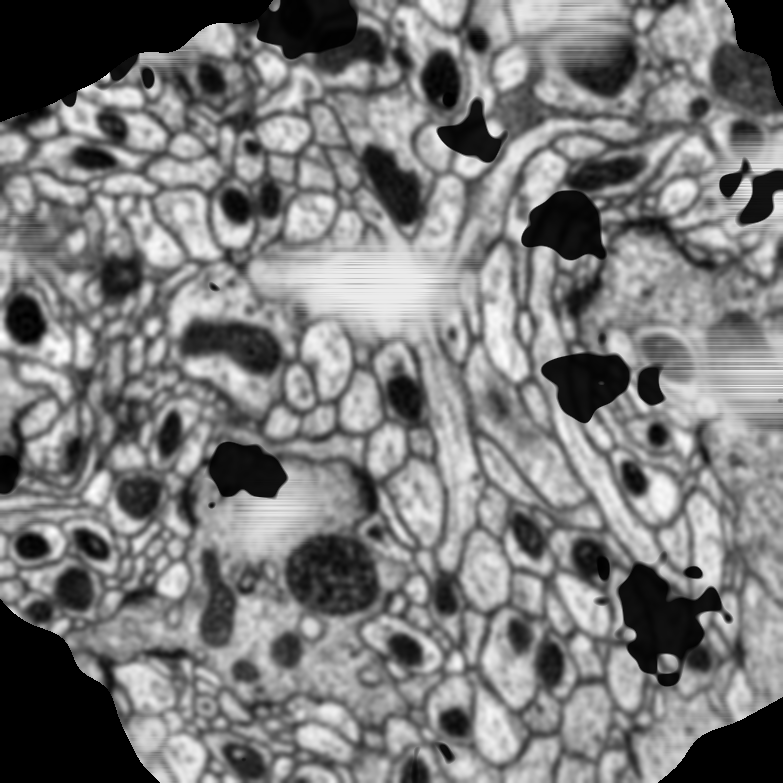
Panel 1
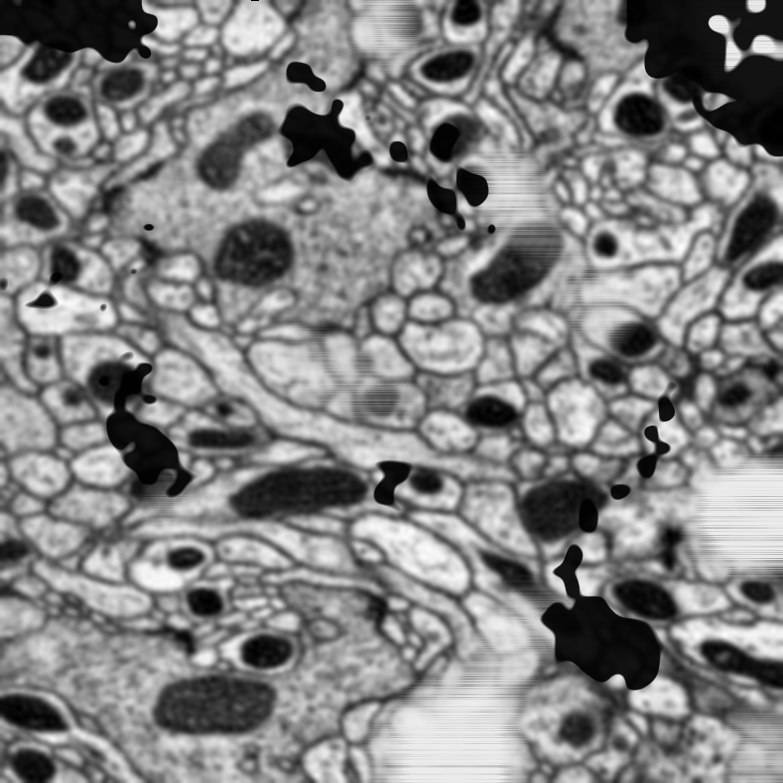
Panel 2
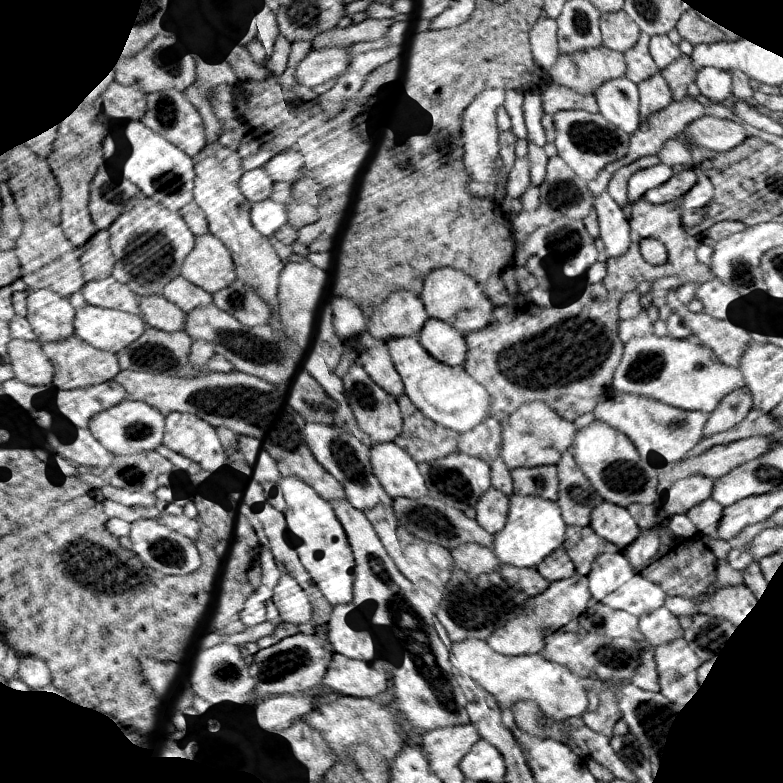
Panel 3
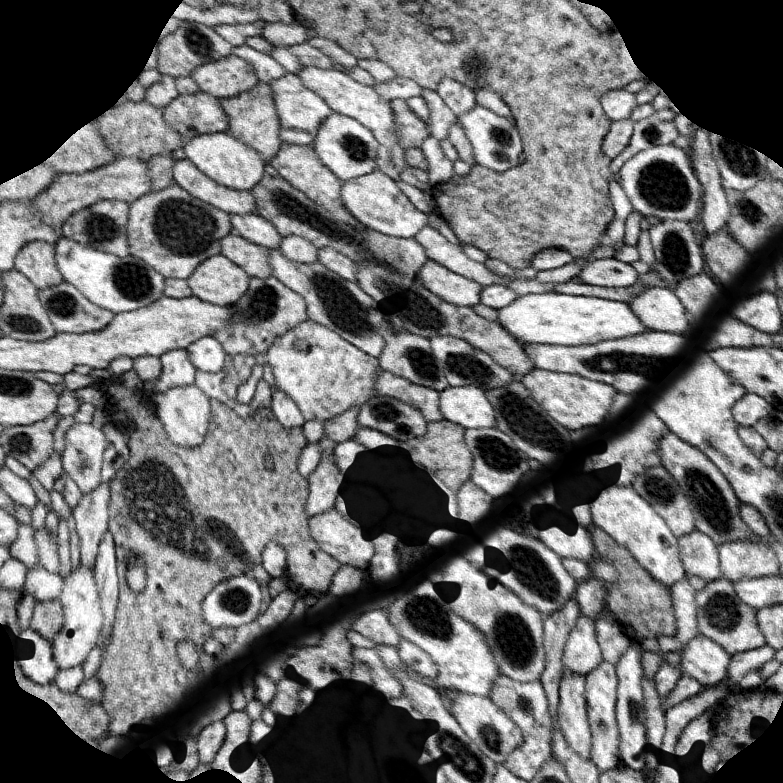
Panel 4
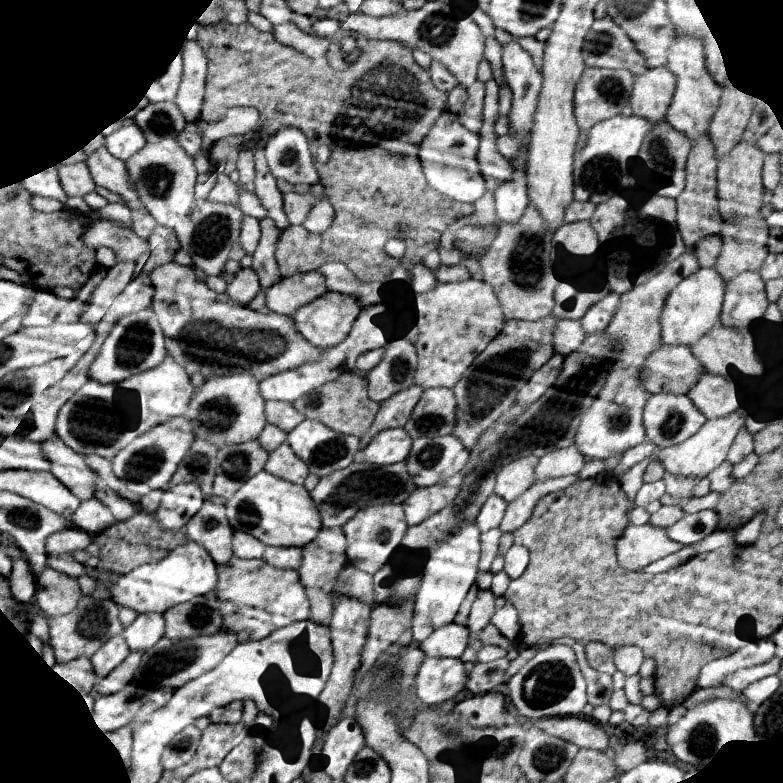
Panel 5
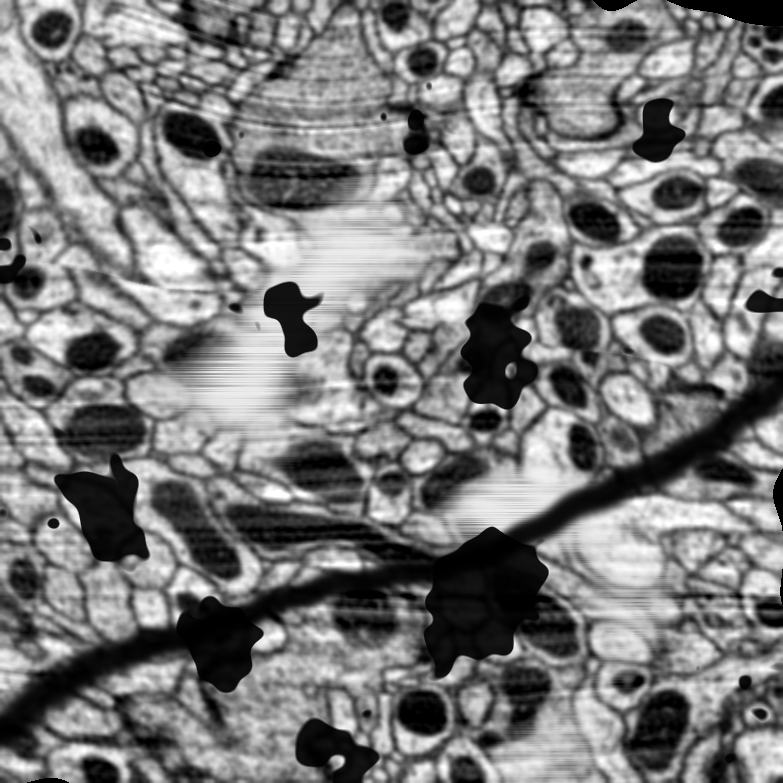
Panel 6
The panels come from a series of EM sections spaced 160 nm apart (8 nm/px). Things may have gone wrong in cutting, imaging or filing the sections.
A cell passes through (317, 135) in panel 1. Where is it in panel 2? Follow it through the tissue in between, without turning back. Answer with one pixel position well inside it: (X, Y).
(661, 474)

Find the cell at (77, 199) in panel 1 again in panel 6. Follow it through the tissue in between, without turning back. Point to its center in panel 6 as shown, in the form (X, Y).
(595, 223)

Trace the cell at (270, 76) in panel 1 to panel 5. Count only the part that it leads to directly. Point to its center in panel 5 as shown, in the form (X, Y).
(146, 630)

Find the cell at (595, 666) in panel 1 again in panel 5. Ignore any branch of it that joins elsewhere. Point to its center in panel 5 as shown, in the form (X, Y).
(613, 424)

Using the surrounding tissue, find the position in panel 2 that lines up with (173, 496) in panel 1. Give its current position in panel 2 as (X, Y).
(426, 160)

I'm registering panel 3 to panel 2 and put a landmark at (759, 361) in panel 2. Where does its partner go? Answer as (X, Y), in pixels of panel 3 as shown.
(720, 546)

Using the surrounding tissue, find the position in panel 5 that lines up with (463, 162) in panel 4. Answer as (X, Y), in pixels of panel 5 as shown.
(631, 510)

